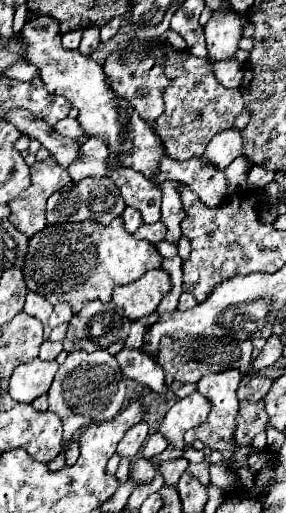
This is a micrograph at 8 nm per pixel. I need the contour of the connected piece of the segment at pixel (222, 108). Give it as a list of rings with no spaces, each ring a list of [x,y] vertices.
[[[165,51],[163,73],[171,79],[171,85],[163,91],[165,111],[157,119],[157,135],[165,145],[165,153],[177,161],[187,161],[191,157],[199,157],[205,151],[209,139],[217,133],[233,127],[235,117],[243,111],[243,97],[239,89],[223,87],[205,59],[197,59],[189,55],[189,51]]]

